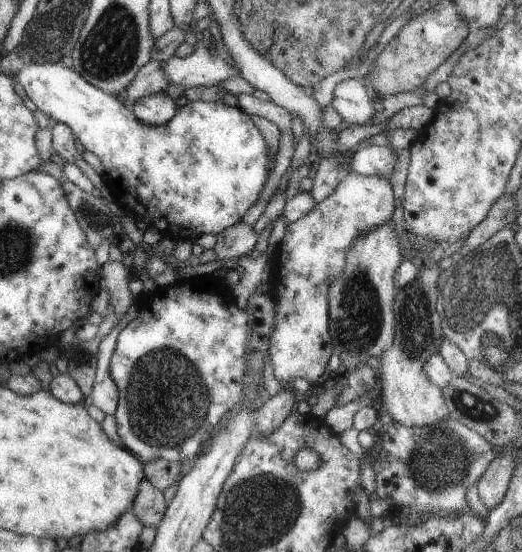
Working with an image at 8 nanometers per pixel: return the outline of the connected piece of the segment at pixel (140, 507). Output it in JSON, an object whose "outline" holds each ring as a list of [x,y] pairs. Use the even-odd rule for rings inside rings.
{"outline":[[[145,477],[137,485],[137,492],[131,505],[131,510],[136,519],[145,530],[147,527],[154,529],[164,515],[168,502],[164,500],[162,491],[155,488]]]}

